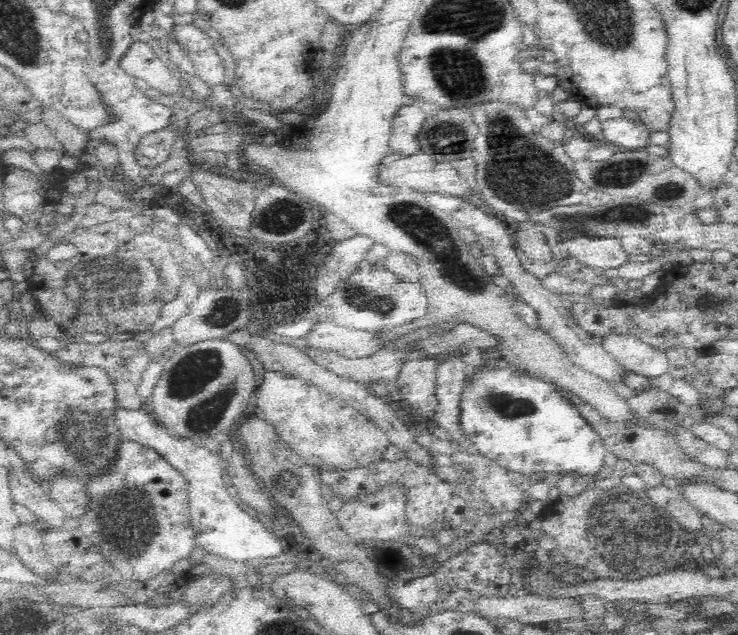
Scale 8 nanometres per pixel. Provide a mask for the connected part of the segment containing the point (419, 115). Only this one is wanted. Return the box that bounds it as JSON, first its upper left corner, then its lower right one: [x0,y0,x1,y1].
[388,105,425,156]

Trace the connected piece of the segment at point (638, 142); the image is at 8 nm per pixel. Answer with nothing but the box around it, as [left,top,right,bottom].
[600,115,652,149]

